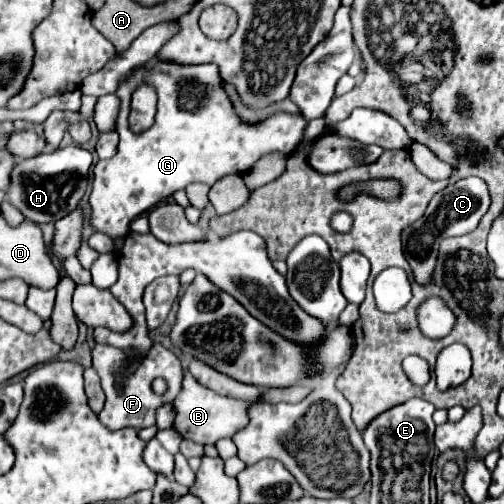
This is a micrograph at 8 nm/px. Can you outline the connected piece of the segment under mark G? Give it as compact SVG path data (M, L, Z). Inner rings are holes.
M153 60L123 82L117 96L121 100L115 122L119 148L107 162L95 164L93 192L89 196L91 226L111 240L125 238L133 218L173 196L177 190L185 190L191 182L215 184L227 174L241 176L265 152L277 150L291 154L301 142L303 128L307 126L301 114L293 116L285 112L273 114L257 126L243 124L235 116L233 106L221 88L215 64L177 66ZM139 82L151 82L159 90L159 104L155 124L141 134L133 134L127 126L127 112L131 92L139 86Z

